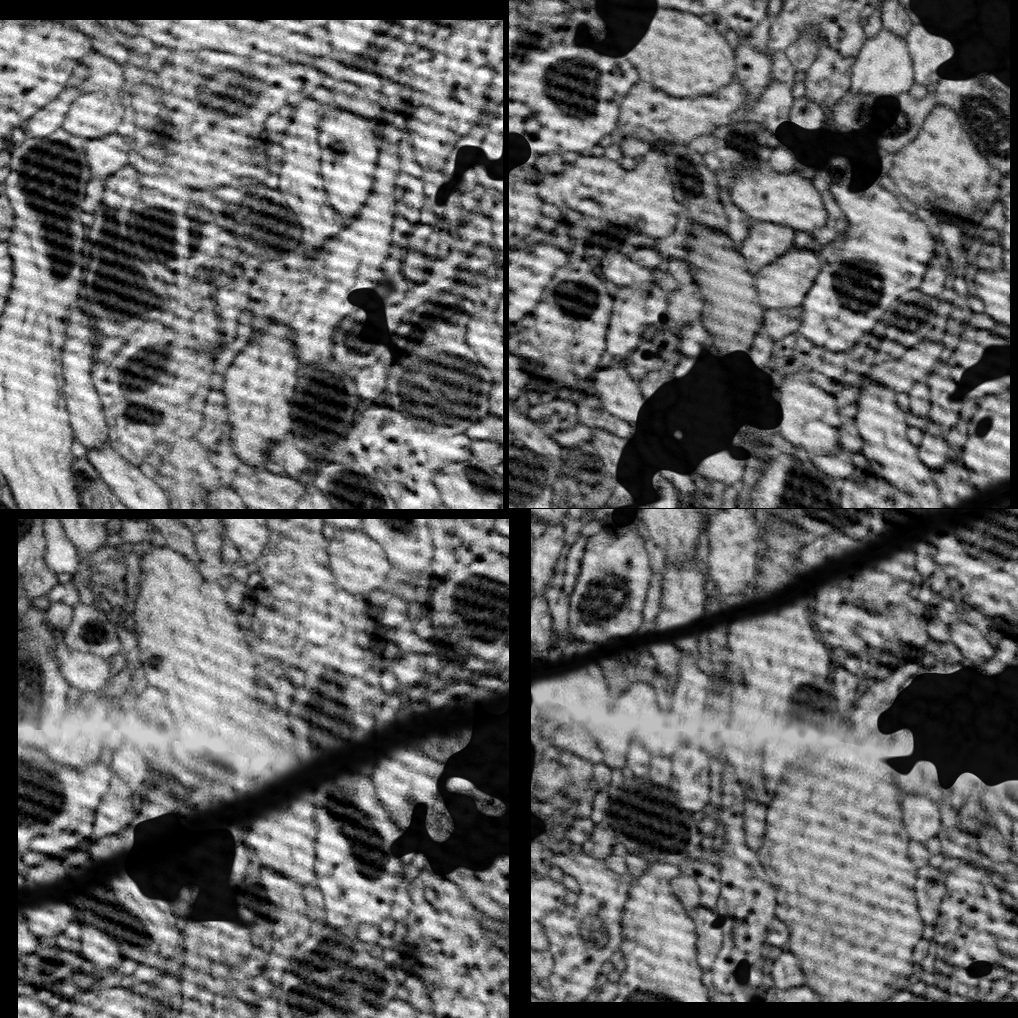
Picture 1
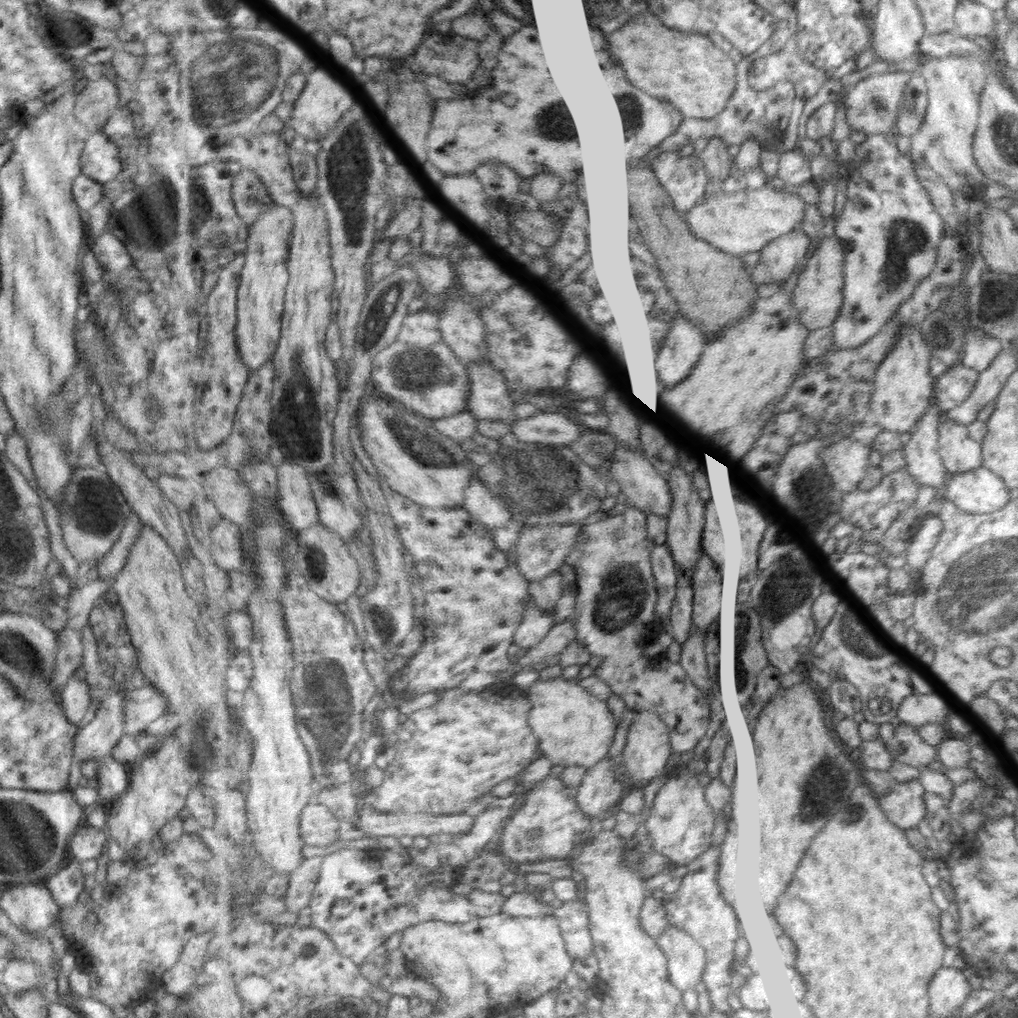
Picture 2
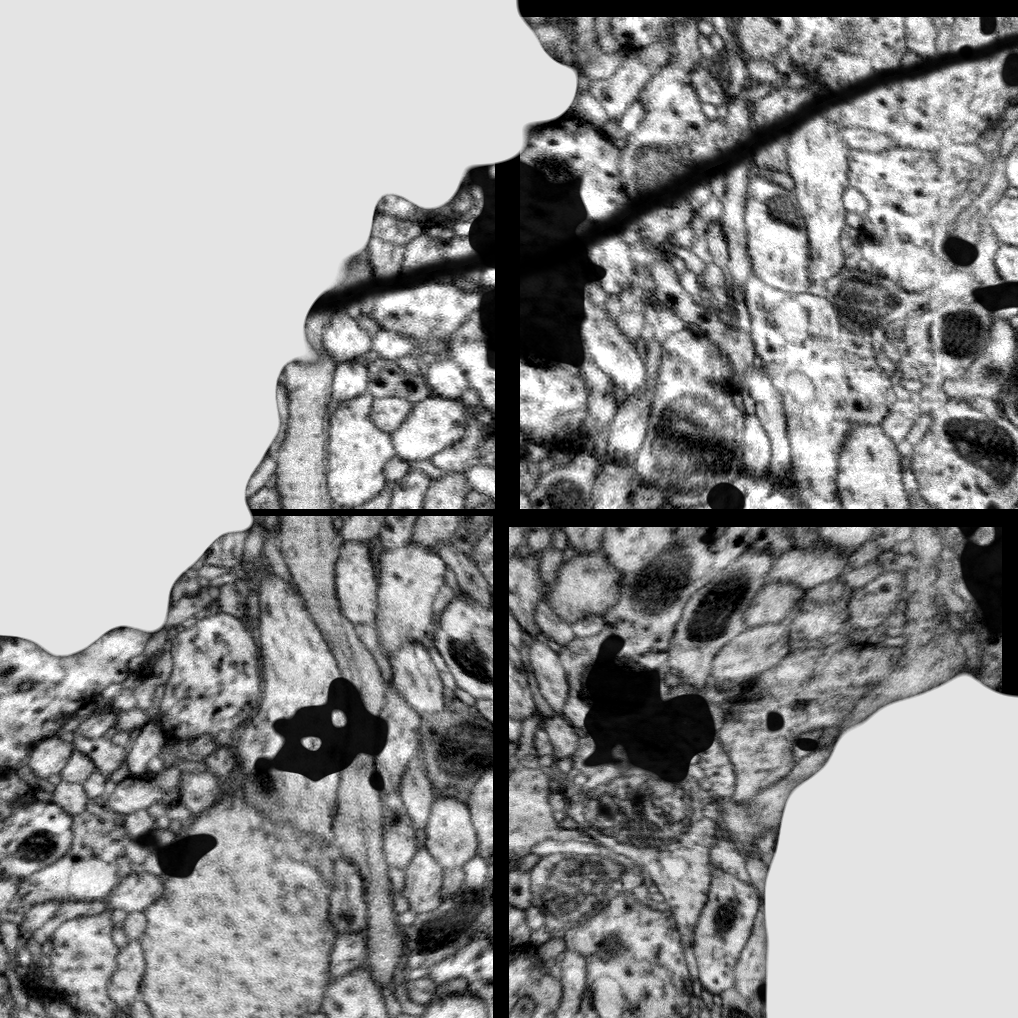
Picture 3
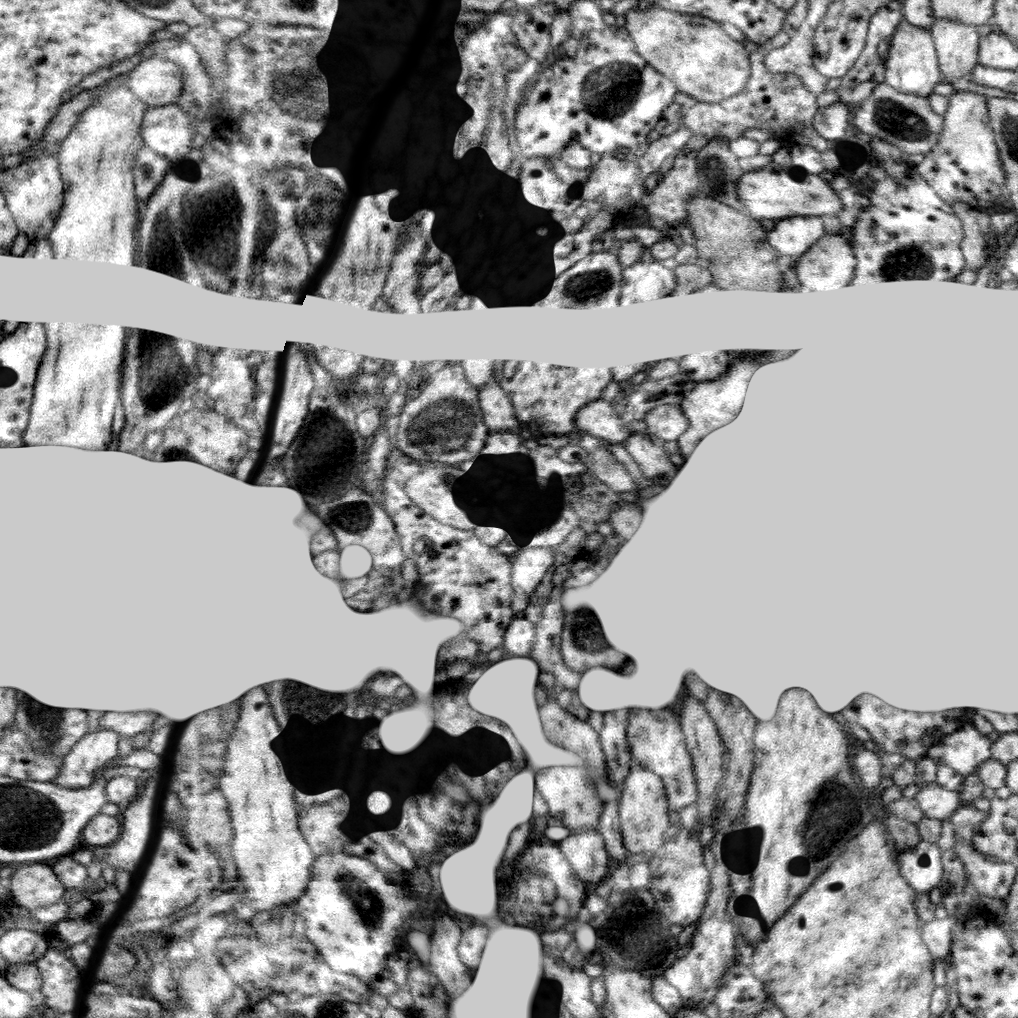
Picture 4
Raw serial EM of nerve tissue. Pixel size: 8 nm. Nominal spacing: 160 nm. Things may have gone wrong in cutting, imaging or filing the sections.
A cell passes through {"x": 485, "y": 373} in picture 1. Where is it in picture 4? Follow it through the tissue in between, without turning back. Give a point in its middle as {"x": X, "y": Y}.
{"x": 441, "y": 425}

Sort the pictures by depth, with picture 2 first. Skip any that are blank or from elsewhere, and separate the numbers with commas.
2, 4, 1, 3

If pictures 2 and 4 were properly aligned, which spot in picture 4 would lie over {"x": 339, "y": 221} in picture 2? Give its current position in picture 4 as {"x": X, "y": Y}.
{"x": 382, "y": 239}

